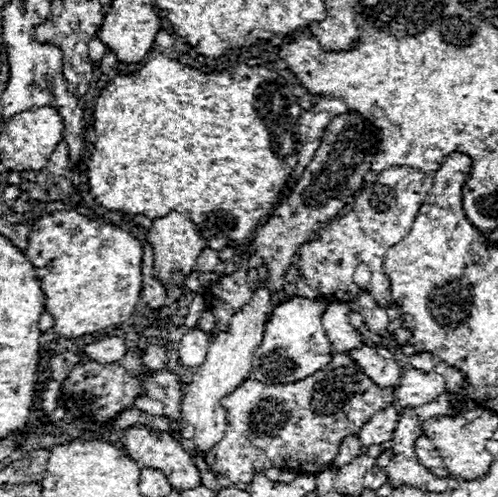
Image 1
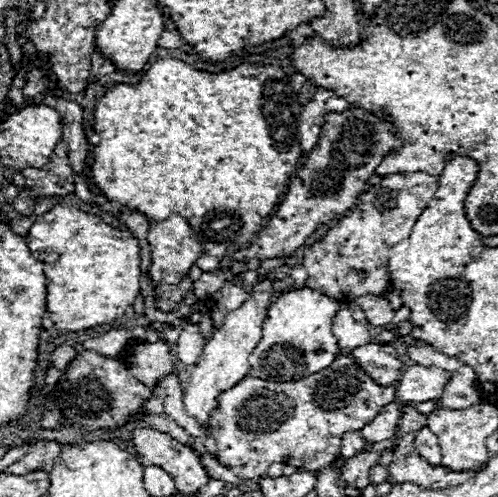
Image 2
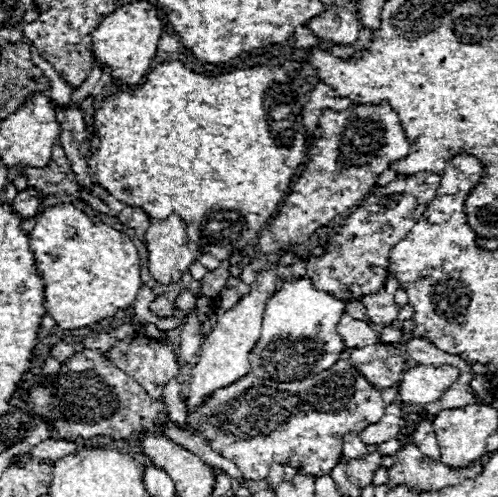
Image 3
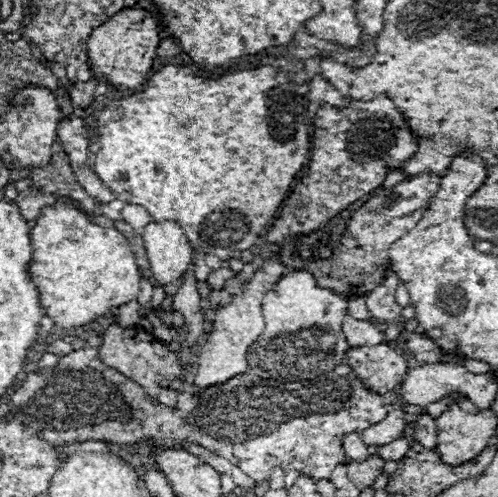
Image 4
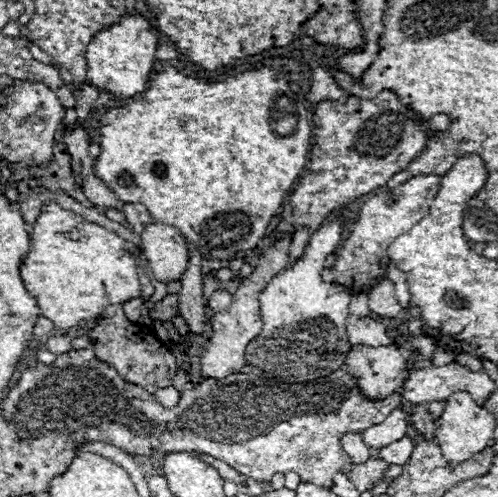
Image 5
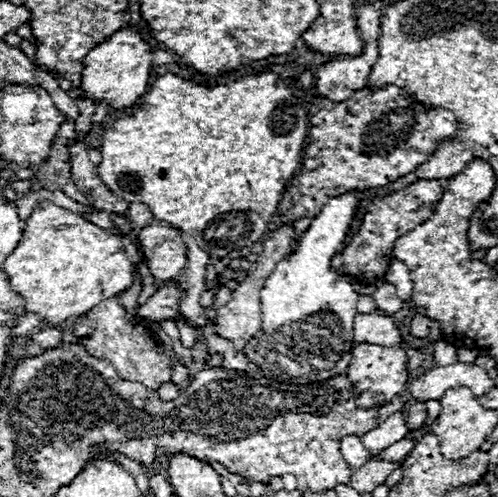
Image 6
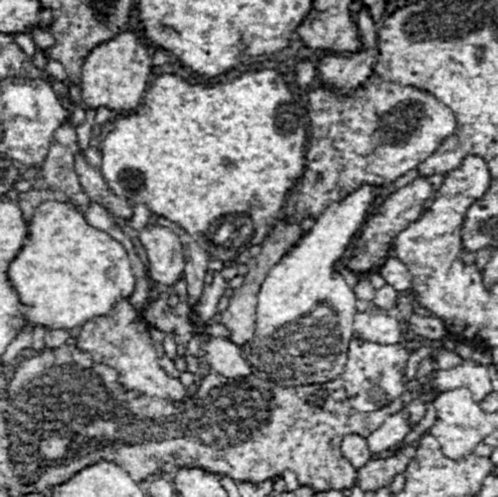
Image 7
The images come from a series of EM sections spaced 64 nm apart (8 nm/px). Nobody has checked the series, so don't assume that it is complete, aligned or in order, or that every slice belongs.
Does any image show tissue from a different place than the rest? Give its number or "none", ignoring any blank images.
none

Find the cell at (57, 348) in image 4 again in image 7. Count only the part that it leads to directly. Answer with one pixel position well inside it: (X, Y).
(58, 337)

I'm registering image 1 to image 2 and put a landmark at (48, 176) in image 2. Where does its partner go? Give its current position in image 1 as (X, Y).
(48, 178)

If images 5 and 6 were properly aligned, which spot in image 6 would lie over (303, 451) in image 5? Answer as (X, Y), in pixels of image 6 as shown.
(301, 454)

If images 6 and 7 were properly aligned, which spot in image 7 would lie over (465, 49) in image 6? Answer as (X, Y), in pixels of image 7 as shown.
(470, 52)

